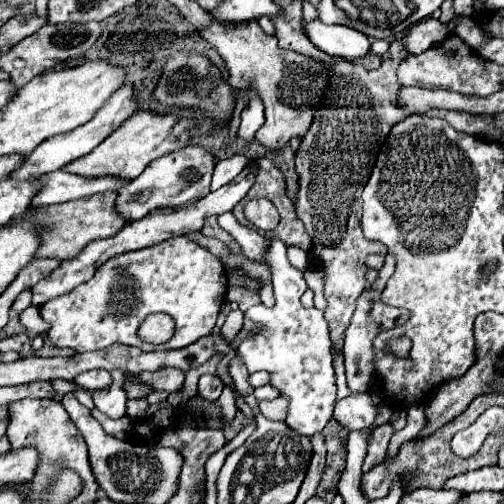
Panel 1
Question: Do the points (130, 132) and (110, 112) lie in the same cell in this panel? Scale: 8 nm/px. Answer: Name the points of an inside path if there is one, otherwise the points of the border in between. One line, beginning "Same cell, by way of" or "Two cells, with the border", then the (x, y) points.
Two cells, with the border (79, 158), (94, 151), (101, 141), (106, 140), (112, 132), (115, 132), (115, 129), (120, 128), (137, 111)

